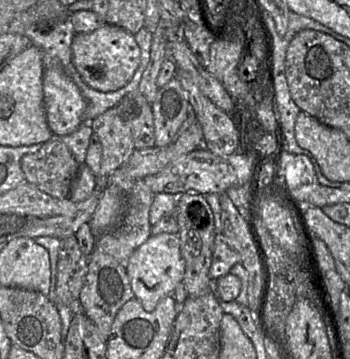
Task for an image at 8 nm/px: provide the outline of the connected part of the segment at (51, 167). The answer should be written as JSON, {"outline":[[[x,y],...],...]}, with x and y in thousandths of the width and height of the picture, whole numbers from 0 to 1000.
{"outline":[[[151,382],[100,426],[60,440],[71,507],[166,554],[200,554],[203,513],[231,460],[171,390]]]}

